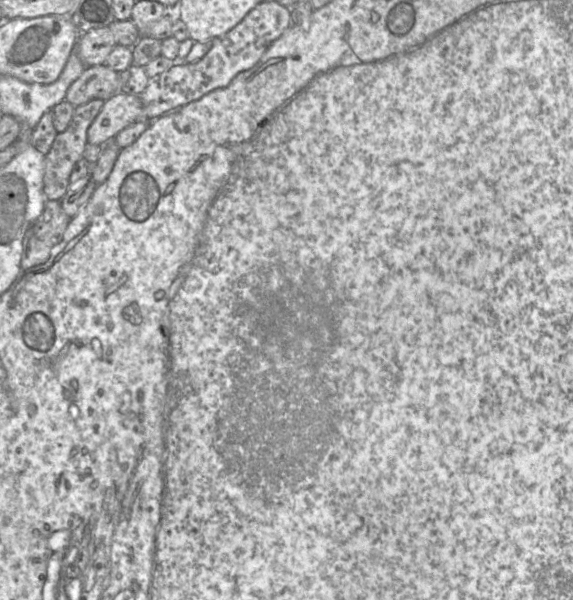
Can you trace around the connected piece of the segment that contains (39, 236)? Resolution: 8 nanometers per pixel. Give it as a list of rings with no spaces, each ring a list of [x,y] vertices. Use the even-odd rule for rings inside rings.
[[[46,201],[43,213],[27,230],[23,239],[23,270],[48,261],[52,248],[62,241],[71,219],[60,201]]]

